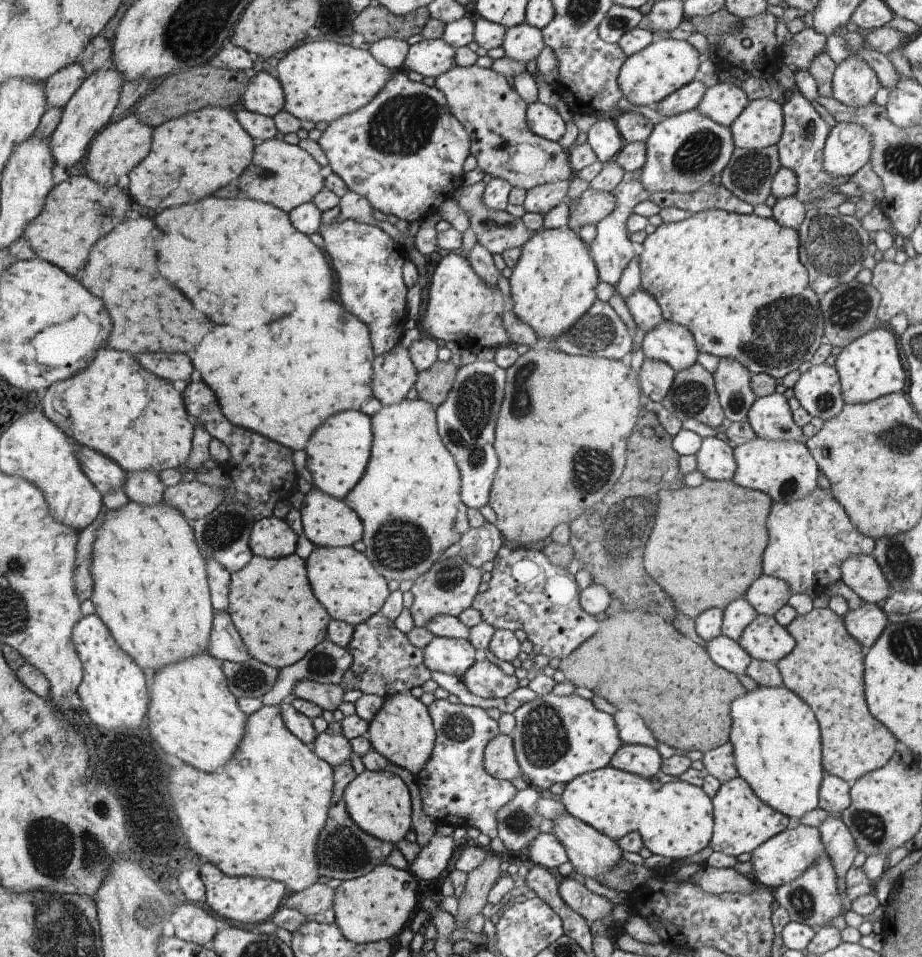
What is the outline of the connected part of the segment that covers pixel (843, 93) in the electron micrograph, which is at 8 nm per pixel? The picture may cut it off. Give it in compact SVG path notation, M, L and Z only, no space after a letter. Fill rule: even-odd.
M850 54L837 64L833 74L833 97L848 106L863 107L875 100L879 80L861 57Z

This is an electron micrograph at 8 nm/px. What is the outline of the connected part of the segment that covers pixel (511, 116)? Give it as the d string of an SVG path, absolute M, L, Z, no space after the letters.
M478 65L459 67L436 77L435 86L447 98L451 113L463 124L471 140L477 167L492 177L502 177L524 190L552 181L569 181L575 175L568 152L559 142L534 134L526 122L527 102L508 85L503 74Z

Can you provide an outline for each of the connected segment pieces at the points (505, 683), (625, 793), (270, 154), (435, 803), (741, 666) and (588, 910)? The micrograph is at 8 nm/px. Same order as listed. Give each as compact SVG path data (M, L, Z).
M475 662L460 678L466 688L483 699L499 699L524 685L515 675L507 676L494 662Z
M608 764L604 768L581 774L567 782L560 798L565 810L572 816L618 841L628 833L638 830L640 818L652 802L655 792L658 792L656 788L650 792L650 779L621 771Z
M284 140L261 141L256 145L255 159L238 178L241 196L276 205L290 214L302 203L307 203L323 189L325 178L316 159L300 145Z
M435 698L427 709L436 738L429 761L416 775L423 811L436 825L474 827L493 839L498 832L498 811L519 791L511 781L490 776L482 764L485 746L500 734L497 721L483 708L453 704L448 699Z
M722 634L706 641L703 647L718 666L735 674L744 673L748 664L752 662L751 656L738 644L738 641Z
M559 877L558 892L562 900L584 920L605 920L606 926L614 922L610 917L614 904L606 897L592 893L584 883L574 878Z

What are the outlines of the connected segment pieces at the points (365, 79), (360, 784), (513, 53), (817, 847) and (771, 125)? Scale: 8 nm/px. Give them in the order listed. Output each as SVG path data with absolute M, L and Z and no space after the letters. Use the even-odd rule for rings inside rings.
M314 40L301 44L280 59L278 76L286 96L284 110L301 121L329 124L368 104L388 82L393 71L380 64L370 51L335 41Z
M366 769L346 786L343 797L354 823L369 835L396 845L412 828L412 798L408 790L404 780L397 774Z
M526 21L515 27L505 29L505 37L501 44L505 56L532 67L535 58L545 46L542 31L530 26Z
M800 825L794 829L784 829L772 838L763 842L752 852L754 876L769 890L781 887L783 884L799 877L808 867L814 864L825 852L818 828Z
M768 97L751 100L729 127L738 148L760 150L776 145L783 133L783 106Z

